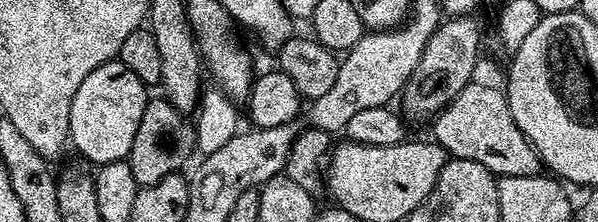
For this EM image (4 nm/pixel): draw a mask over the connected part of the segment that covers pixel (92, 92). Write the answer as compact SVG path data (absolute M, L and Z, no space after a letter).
M118 58L97 66L97 70L93 70L93 74L89 74L85 82L81 82L81 90L77 90L71 103L69 140L73 148L76 148L92 166L126 160L127 155L131 153L137 126L141 126L141 114L145 114L145 106L149 99L147 92L149 92L148 85L143 84L141 78L137 78L137 74L133 74L133 70L129 70L129 66L125 66Z

